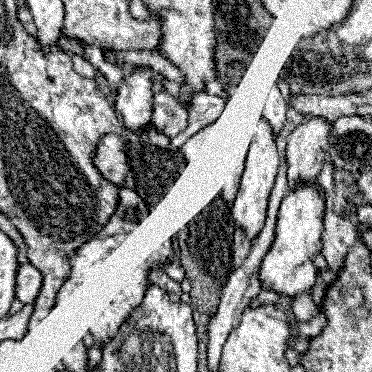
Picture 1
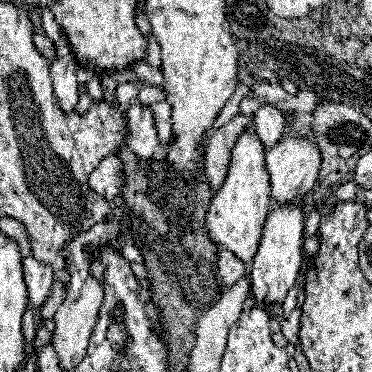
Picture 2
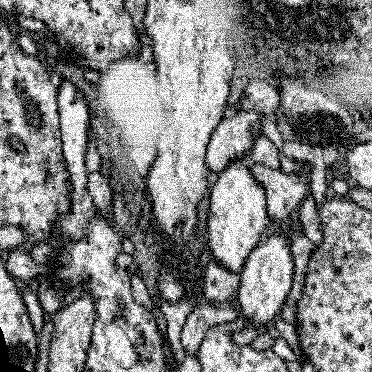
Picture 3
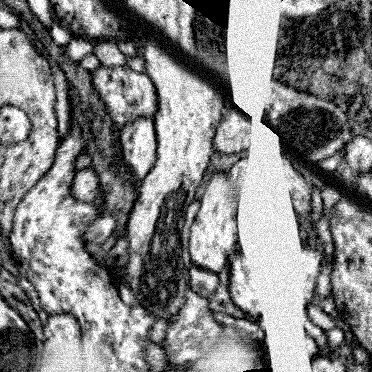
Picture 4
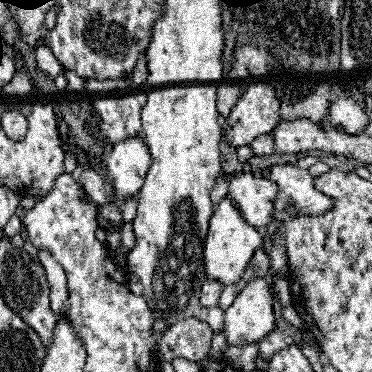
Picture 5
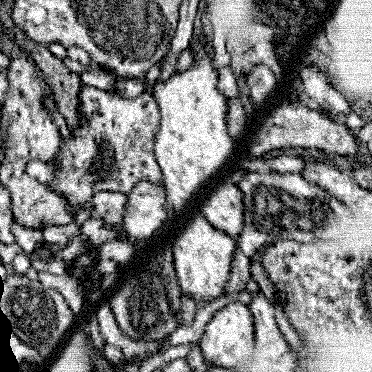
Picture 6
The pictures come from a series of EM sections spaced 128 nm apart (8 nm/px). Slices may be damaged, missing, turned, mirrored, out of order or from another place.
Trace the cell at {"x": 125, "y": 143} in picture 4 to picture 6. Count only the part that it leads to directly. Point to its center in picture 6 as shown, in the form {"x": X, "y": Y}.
{"x": 146, "y": 211}

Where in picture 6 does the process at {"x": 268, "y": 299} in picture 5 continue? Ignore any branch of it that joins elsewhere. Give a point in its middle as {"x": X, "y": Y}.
{"x": 230, "y": 340}

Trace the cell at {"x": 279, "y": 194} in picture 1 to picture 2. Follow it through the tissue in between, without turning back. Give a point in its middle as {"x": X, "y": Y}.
{"x": 217, "y": 320}

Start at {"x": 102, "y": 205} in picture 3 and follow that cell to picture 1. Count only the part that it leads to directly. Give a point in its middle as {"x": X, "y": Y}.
{"x": 112, "y": 163}

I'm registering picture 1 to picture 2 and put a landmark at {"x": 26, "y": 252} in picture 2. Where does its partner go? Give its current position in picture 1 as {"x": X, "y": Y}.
{"x": 11, "y": 253}

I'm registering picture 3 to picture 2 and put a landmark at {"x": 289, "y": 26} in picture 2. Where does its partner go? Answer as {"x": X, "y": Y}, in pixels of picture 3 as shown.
{"x": 291, "y": 24}

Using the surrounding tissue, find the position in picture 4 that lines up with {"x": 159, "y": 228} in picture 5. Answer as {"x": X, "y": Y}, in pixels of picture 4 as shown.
{"x": 148, "y": 229}

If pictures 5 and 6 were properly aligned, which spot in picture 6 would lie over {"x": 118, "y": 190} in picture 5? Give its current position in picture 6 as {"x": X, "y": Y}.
{"x": 143, "y": 214}

